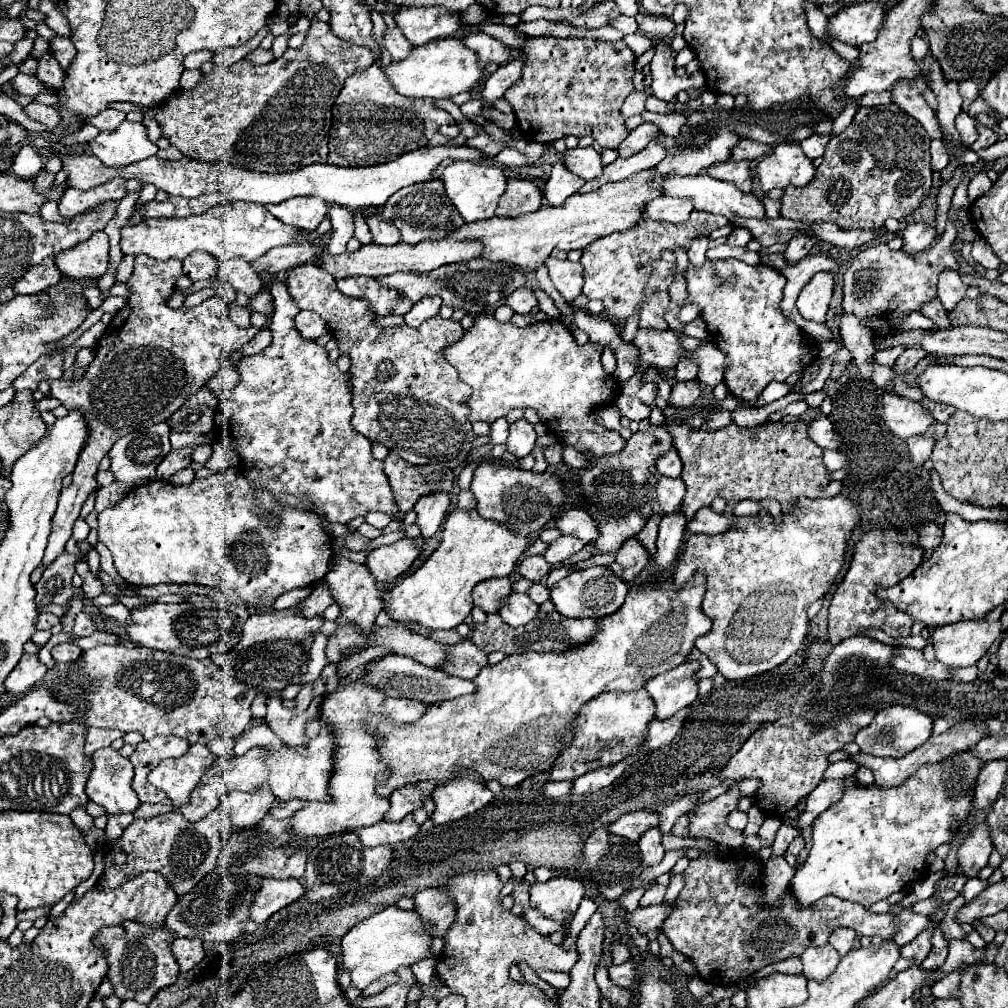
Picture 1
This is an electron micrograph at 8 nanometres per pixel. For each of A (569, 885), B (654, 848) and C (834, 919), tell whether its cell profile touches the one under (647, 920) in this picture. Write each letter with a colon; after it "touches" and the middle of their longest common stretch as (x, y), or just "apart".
A: apart
B: apart
C: touches (667, 916)

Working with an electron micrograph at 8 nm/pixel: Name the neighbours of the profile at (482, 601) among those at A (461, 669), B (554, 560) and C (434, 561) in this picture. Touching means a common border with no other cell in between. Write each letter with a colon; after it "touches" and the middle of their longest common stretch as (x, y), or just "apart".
A: apart
B: apart
C: touches (485, 580)

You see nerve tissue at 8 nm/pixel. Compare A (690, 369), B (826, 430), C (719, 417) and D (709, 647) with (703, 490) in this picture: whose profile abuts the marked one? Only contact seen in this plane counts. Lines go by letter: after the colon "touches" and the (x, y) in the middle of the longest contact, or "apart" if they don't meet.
A: apart
B: touches (811, 439)
C: touches (716, 429)
D: touches (811, 498)

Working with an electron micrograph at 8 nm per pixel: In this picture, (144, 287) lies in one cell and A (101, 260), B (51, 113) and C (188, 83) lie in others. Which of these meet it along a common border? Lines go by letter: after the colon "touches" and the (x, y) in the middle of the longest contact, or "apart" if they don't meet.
A: apart
B: apart
C: apart

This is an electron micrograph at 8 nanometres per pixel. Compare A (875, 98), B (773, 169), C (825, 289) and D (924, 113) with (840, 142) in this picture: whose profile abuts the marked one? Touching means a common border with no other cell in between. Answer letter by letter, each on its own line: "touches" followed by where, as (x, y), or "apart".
A: touches (874, 105)
B: touches (804, 185)
C: apart
D: touches (912, 117)

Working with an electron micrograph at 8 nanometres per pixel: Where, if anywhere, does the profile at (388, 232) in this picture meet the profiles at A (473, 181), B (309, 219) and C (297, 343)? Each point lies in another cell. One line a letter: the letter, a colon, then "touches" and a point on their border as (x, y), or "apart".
A: apart
B: apart
C: apart

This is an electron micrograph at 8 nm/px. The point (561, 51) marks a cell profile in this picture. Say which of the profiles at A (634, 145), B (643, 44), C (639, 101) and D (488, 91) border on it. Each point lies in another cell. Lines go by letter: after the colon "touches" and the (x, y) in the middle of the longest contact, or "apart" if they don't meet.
A: touches (622, 141)
B: touches (629, 47)
C: touches (623, 104)
D: touches (520, 77)

